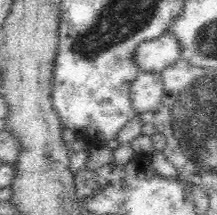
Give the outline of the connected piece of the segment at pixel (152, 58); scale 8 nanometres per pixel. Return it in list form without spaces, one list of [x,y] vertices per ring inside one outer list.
[[[172,32],[136,45],[133,61],[140,71],[159,73],[180,59],[180,45]]]

